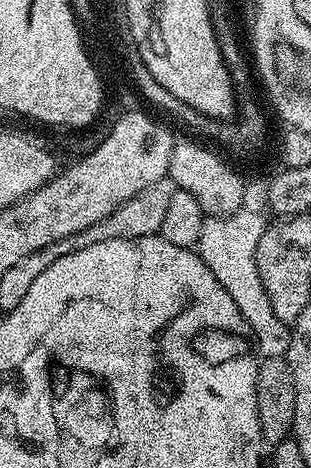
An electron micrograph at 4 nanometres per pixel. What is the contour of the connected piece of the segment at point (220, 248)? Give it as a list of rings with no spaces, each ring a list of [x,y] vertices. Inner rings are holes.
[[[240,209],[231,215],[208,215],[201,225],[201,233],[197,244],[197,253],[209,265],[209,273],[225,285],[225,293],[237,301],[237,309],[241,309],[241,317],[251,326],[253,346],[262,358],[286,356],[291,340],[291,327],[273,313],[273,305],[269,305],[269,297],[265,293],[265,285],[261,281],[261,273],[257,269],[257,244],[268,227],[268,220],[263,220],[255,211]]]

